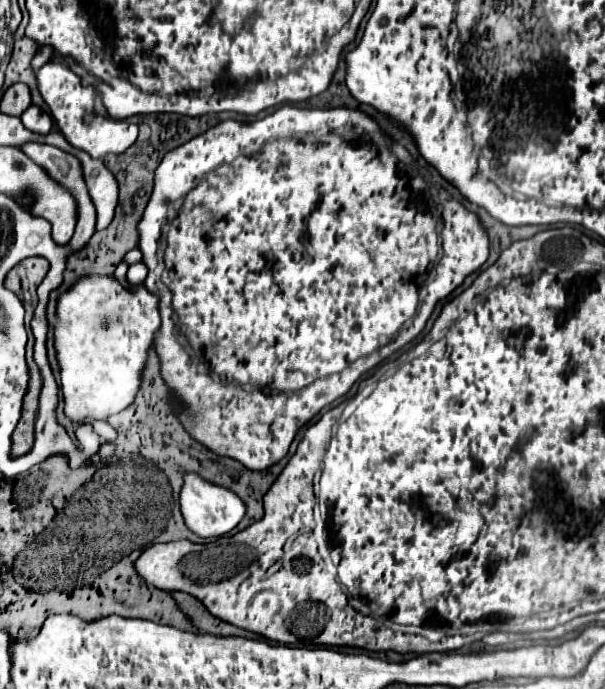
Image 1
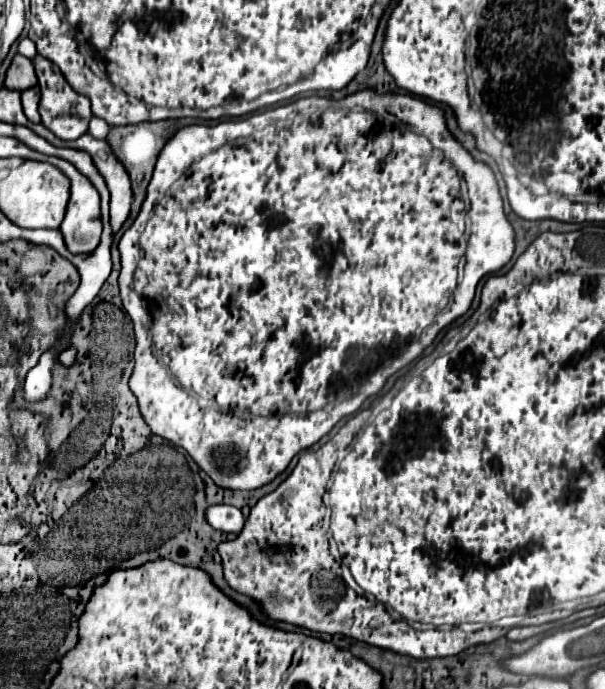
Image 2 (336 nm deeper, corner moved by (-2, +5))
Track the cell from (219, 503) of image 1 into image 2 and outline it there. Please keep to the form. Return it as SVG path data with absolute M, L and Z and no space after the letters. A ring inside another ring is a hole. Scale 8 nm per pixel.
M213 505L207 511L207 521L211 527L225 533L239 533L243 529L243 513L231 505Z

